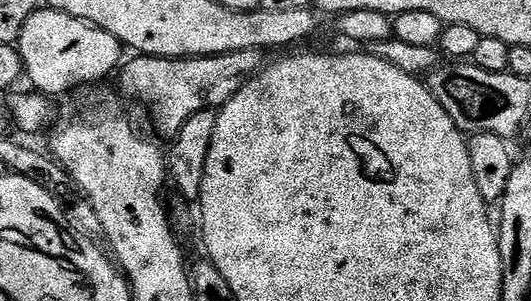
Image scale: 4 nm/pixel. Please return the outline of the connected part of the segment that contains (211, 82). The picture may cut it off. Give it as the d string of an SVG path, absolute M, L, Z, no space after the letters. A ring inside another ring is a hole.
M253 49L185 59L157 59L153 55L139 55L132 63L127 61L122 64L117 80L120 89L129 98L144 103L151 110L156 129L167 141L171 141L179 134L181 125L193 117L193 113L224 107L264 66L264 52Z

